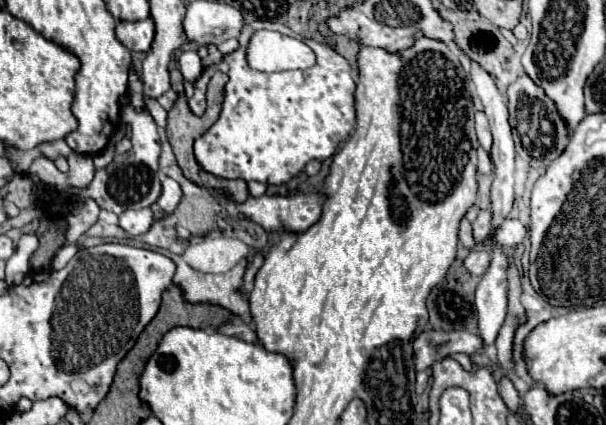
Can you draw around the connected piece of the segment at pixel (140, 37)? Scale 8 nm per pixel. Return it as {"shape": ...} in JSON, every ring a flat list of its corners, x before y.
{"shape":[[151,18,139,22,117,22,117,38,135,52,149,52,155,24]]}

